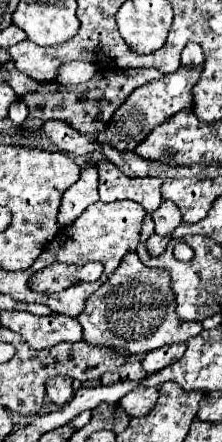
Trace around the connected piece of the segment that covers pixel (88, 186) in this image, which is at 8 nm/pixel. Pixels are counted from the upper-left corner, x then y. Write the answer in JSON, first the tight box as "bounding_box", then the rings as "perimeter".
{"bounding_box":[58,161,98,227],"perimeter":[[[86,161],[80,179],[68,187],[68,191],[62,197],[60,213],[58,213],[58,223],[60,227],[70,225],[88,205],[98,201],[98,171],[96,163]]]}

